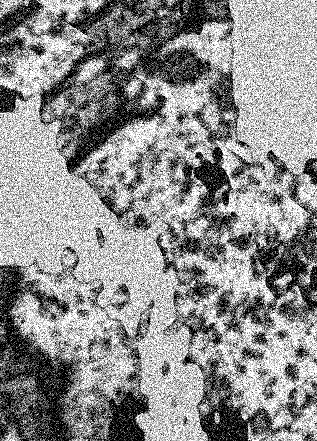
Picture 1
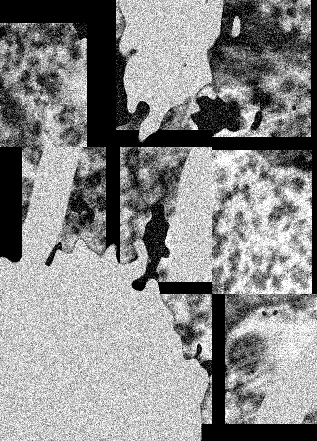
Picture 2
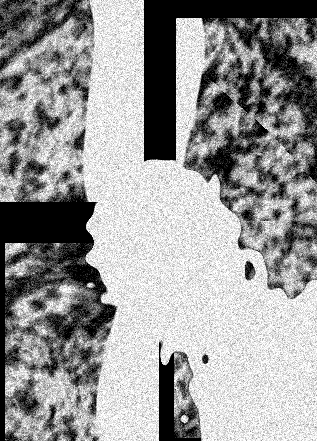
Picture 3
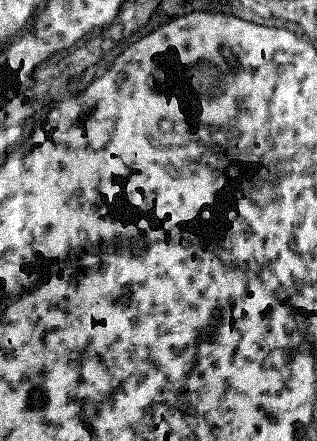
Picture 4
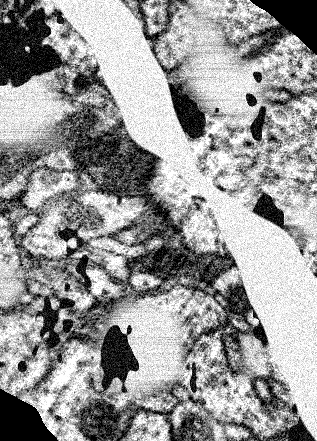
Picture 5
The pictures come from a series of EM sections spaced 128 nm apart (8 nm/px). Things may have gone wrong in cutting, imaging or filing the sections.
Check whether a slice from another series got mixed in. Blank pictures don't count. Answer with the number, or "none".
5

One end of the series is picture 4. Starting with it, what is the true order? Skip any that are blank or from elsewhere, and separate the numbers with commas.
4, 3, 2, 1

